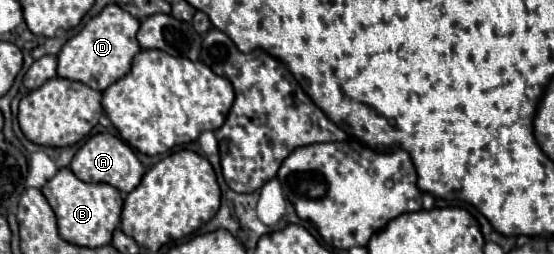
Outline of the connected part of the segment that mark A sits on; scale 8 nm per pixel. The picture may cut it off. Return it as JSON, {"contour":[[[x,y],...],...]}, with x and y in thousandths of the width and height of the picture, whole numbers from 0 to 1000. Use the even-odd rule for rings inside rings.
{"contour":[[[175,524],[164,547],[157,547],[157,563],[135,602],[132,634],[128,634],[128,673],[157,720],[193,720],[211,736],[218,760],[236,760],[258,705],[262,665],[255,650],[255,634],[247,626],[247,610],[240,602],[240,587],[218,555],[208,531],[197,524]]]}

